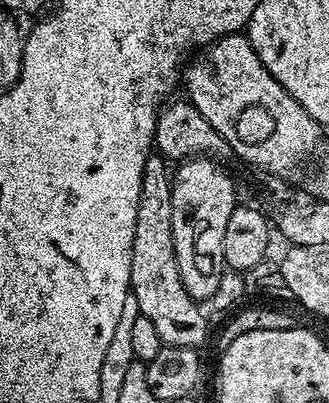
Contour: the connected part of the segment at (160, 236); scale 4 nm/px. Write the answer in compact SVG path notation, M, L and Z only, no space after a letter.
M158 153L146 160L142 172L141 199L138 201L137 227L134 228L133 251L131 252L131 290L137 299L141 315L154 324L163 345L202 348L207 339L207 321L200 304L193 300L181 281L180 268L177 267L176 247L172 233L172 187L168 162Z

